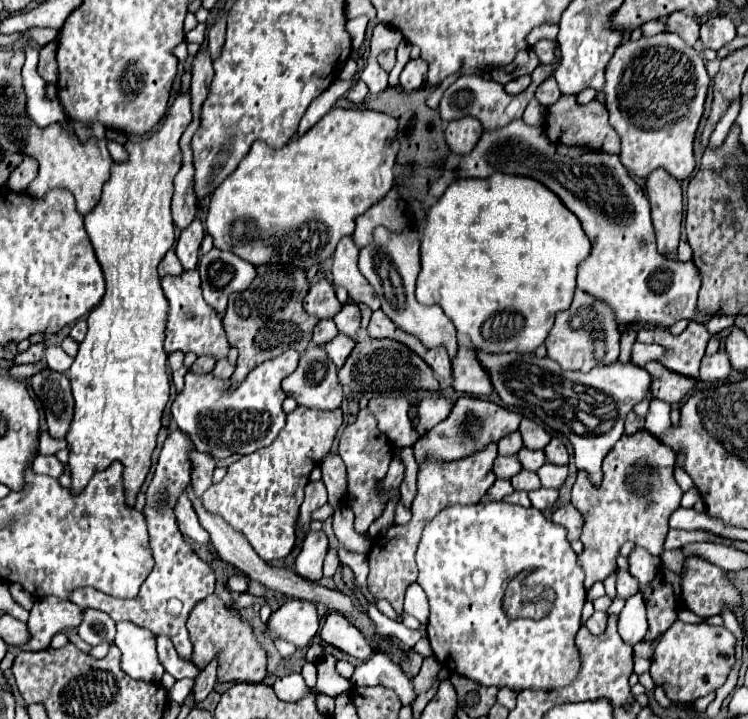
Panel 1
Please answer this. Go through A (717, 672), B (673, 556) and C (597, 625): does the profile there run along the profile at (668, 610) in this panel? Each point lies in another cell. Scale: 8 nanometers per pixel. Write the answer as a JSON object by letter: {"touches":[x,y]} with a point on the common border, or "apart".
{"A":{"touches":[667,630]},"B":{"touches":[670,570]},"C":"apart"}

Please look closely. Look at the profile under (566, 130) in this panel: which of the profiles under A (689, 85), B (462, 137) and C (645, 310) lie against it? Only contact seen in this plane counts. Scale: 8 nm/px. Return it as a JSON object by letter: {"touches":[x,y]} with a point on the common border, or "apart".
{"A":{"touches":[611,124]},"B":"apart","C":{"touches":[604,152]}}

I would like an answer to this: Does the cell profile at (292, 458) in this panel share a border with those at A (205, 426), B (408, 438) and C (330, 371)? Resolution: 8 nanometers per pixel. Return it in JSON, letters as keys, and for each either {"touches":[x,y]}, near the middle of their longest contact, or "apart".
{"A":{"touches":[271,442]},"B":"apart","C":{"touches":[318,407]}}

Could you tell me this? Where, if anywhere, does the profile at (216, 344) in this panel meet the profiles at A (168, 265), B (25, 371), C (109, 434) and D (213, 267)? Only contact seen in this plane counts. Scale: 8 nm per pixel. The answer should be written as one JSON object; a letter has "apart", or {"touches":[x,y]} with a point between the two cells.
{"A":{"touches":[173,274]},"B":"apart","C":{"touches":[166,315]},"D":{"touches":[203,296]}}

